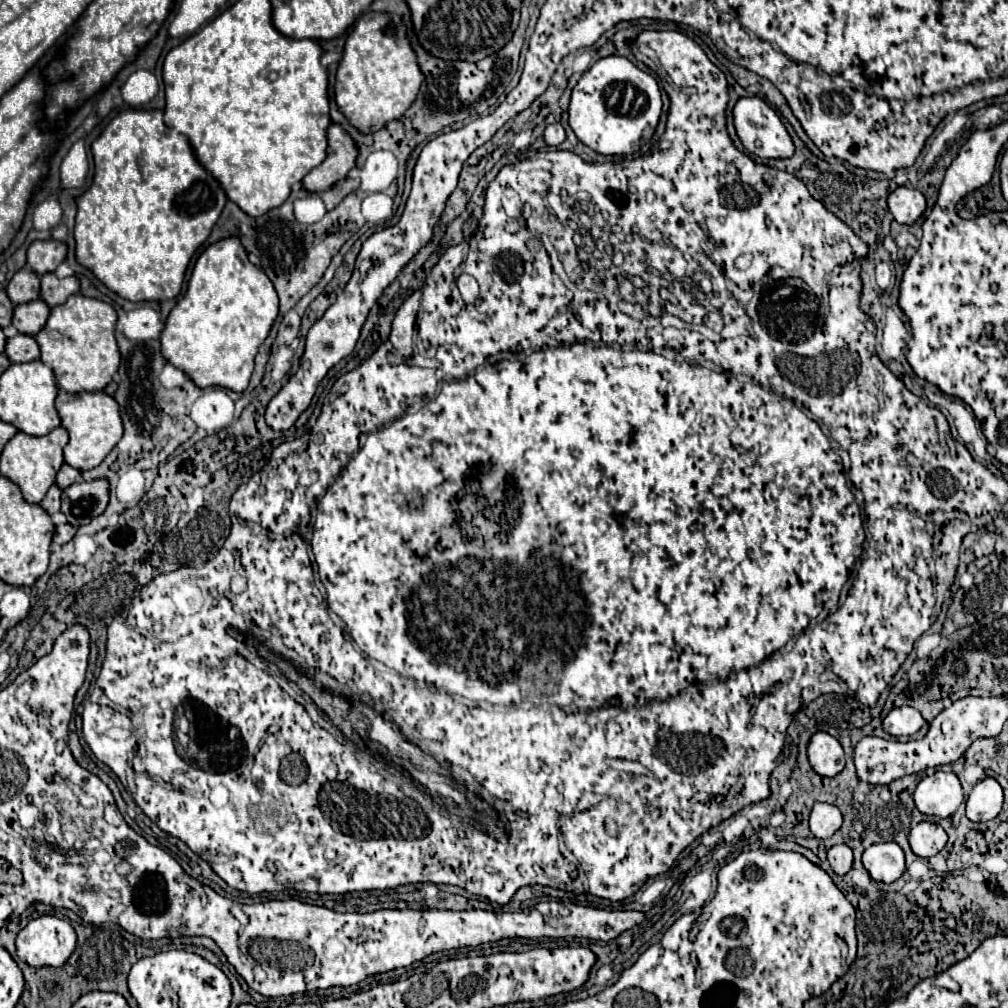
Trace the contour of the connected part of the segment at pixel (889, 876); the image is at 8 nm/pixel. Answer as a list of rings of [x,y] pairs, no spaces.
[[[875,843],[865,849],[863,865],[875,881],[893,883],[905,871],[905,855],[897,843]]]

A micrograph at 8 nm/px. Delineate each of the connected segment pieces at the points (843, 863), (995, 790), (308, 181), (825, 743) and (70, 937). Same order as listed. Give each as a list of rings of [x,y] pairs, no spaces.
[[[835,845],[829,849],[827,853],[827,859],[831,863],[831,869],[837,873],[837,875],[845,875],[849,873],[851,865],[853,865],[853,853],[847,845]]]
[[[987,777],[979,781],[973,787],[971,795],[967,797],[967,817],[971,821],[995,819],[1001,811],[1001,805],[1003,805],[1003,789],[993,777]]]
[[[339,125],[327,129],[327,157],[321,165],[311,169],[303,177],[303,189],[309,193],[323,193],[331,189],[337,181],[345,179],[347,171],[355,167],[357,147],[353,139]]]
[[[817,731],[811,735],[807,743],[807,757],[813,771],[823,777],[835,777],[845,767],[841,743],[825,731]]]
[[[43,915],[17,935],[17,955],[31,967],[61,967],[75,951],[75,929],[53,915]]]

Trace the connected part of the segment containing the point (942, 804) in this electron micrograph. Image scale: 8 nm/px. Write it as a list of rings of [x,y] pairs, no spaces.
[[[935,771],[915,789],[915,805],[923,815],[949,817],[963,803],[963,787],[955,773]]]

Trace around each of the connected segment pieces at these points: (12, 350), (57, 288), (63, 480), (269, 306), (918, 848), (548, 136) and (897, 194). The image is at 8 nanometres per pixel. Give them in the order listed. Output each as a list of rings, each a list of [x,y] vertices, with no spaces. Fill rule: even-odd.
[[[29,335],[9,337],[3,353],[9,357],[11,363],[29,363],[29,361],[39,359],[39,347],[37,347],[35,339]]]
[[[53,273],[41,275],[41,301],[45,301],[49,307],[65,303],[71,295],[79,291],[79,281],[75,277],[57,279]]]
[[[63,465],[63,467],[57,471],[57,475],[55,475],[55,485],[57,485],[59,489],[65,489],[65,487],[77,483],[77,481],[81,481],[81,473],[79,473],[77,469],[69,467],[69,465]]]
[[[237,237],[209,245],[197,259],[187,293],[171,309],[161,331],[161,355],[197,387],[225,387],[241,393],[249,385],[259,345],[279,315],[279,299],[269,277],[247,261]]]
[[[921,821],[911,829],[909,845],[915,855],[919,857],[933,857],[937,855],[947,843],[947,833],[939,823]]]
[[[559,123],[547,125],[547,129],[543,133],[543,139],[545,139],[545,143],[549,147],[557,147],[557,145],[561,145],[565,141],[565,131],[563,131],[563,127]]]
[[[897,187],[893,193],[889,193],[887,205],[897,223],[913,225],[925,211],[925,197],[917,189]]]

